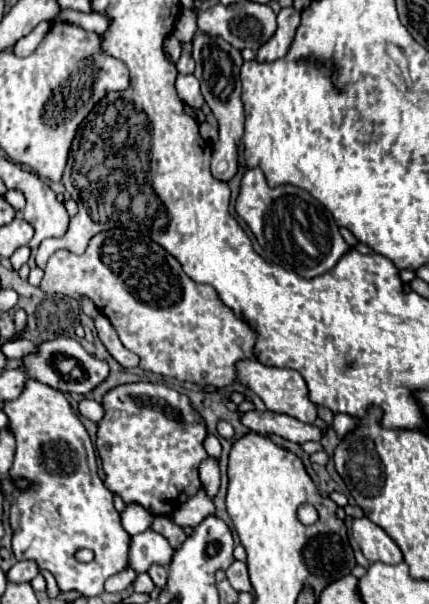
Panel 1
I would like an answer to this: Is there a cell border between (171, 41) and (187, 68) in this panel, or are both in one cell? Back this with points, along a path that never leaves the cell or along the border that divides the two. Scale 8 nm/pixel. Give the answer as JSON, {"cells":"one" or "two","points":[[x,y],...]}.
{"cells":"two","points":[[175,63],[180,59],[182,53],[181,43]]}

